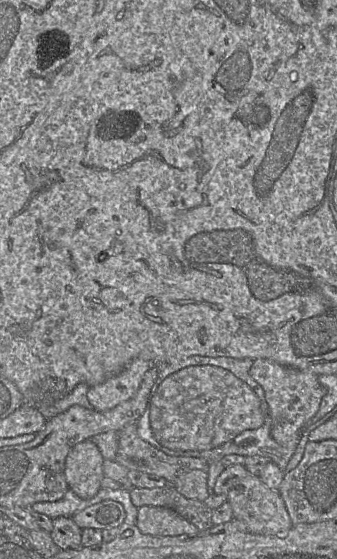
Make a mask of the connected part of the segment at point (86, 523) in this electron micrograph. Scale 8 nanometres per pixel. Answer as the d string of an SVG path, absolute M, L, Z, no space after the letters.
M103 500L73 515L72 520L81 529L105 530L117 528L126 517L123 505L113 500Z

